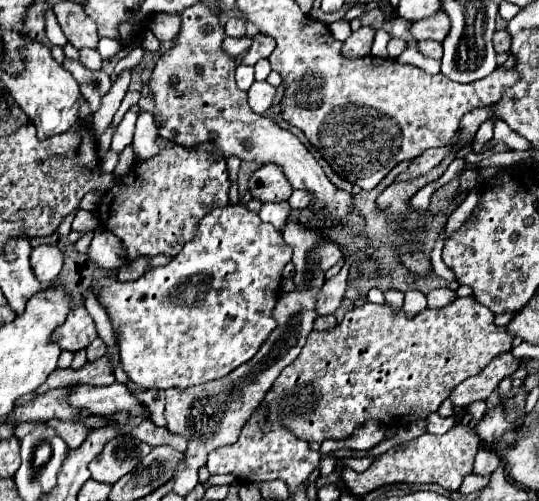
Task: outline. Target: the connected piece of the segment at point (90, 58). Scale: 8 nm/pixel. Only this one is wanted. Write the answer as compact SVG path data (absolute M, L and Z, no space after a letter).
M83 48L79 50L79 60L89 68L89 70L99 70L101 68L101 56L93 48Z

